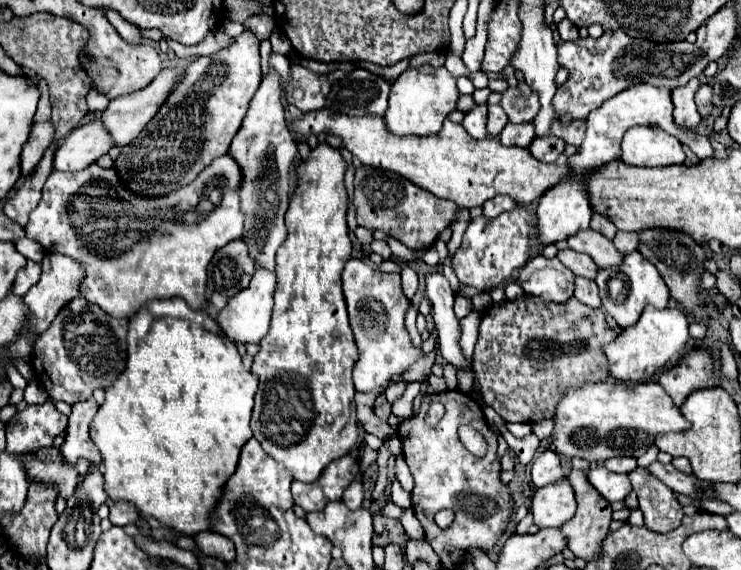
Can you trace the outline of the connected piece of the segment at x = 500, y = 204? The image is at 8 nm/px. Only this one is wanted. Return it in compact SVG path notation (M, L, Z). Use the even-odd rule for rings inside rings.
M494 196L494 198L484 202L484 216L486 218L496 218L498 214L502 214L506 210L512 210L512 208L516 208L514 198L510 198L510 196Z

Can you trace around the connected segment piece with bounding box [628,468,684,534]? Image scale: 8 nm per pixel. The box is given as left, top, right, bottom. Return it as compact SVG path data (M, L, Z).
M636 468L628 474L638 500L642 502L644 524L652 532L670 532L676 530L684 518L682 504L674 498L674 492L664 486L656 476L646 468Z

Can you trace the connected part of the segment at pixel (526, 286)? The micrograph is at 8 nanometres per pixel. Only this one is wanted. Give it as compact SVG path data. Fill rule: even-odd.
M554 258L554 266L522 266L518 270L516 284L520 284L526 294L540 296L544 302L566 302L574 292L574 274Z

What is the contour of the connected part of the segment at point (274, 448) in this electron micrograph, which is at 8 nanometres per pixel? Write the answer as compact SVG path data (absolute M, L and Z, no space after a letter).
M328 144L314 148L310 158L298 168L300 182L286 212L288 238L276 254L278 284L274 294L272 322L268 334L260 340L260 350L252 364L252 372L260 378L252 412L254 438L260 442L264 452L276 462L284 464L296 480L308 484L316 482L330 462L350 454L358 440L354 404L356 390L352 384L352 366L358 360L358 348L350 330L340 284L340 274L352 252L352 240L346 226L348 196L344 188L344 172L346 160L336 148Z

